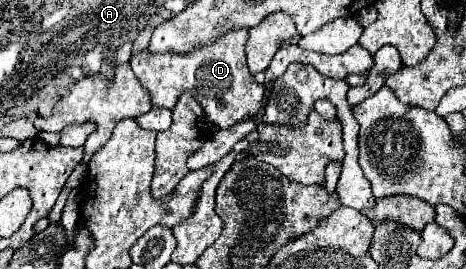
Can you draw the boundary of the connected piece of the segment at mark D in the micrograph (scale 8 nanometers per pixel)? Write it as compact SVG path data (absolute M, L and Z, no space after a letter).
M246 30L222 34L222 38L218 38L210 46L204 46L184 56L148 54L144 50L132 56L130 64L142 88L150 92L152 106L172 110L178 98L184 92L190 92L198 100L198 104L204 108L204 114L210 122L214 122L218 128L230 128L242 118L254 116L264 96L264 86L254 82L254 76L250 74L246 66L246 54L244 54L246 38L248 38Z

